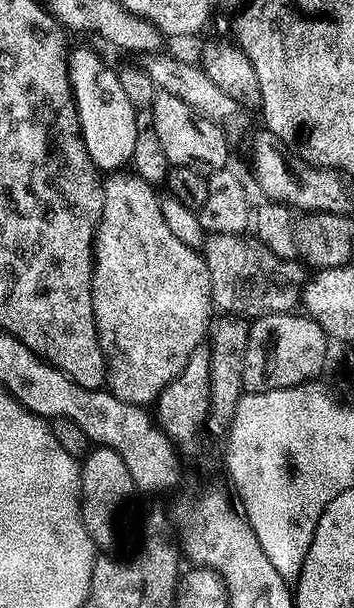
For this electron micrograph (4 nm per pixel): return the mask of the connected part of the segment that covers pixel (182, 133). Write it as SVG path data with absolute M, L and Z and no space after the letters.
M157 92L152 101L154 128L158 131L158 141L166 152L169 167L189 166L201 172L225 169L228 162L228 138L224 135L225 127L218 122L206 120L186 100L170 96L170 92Z

